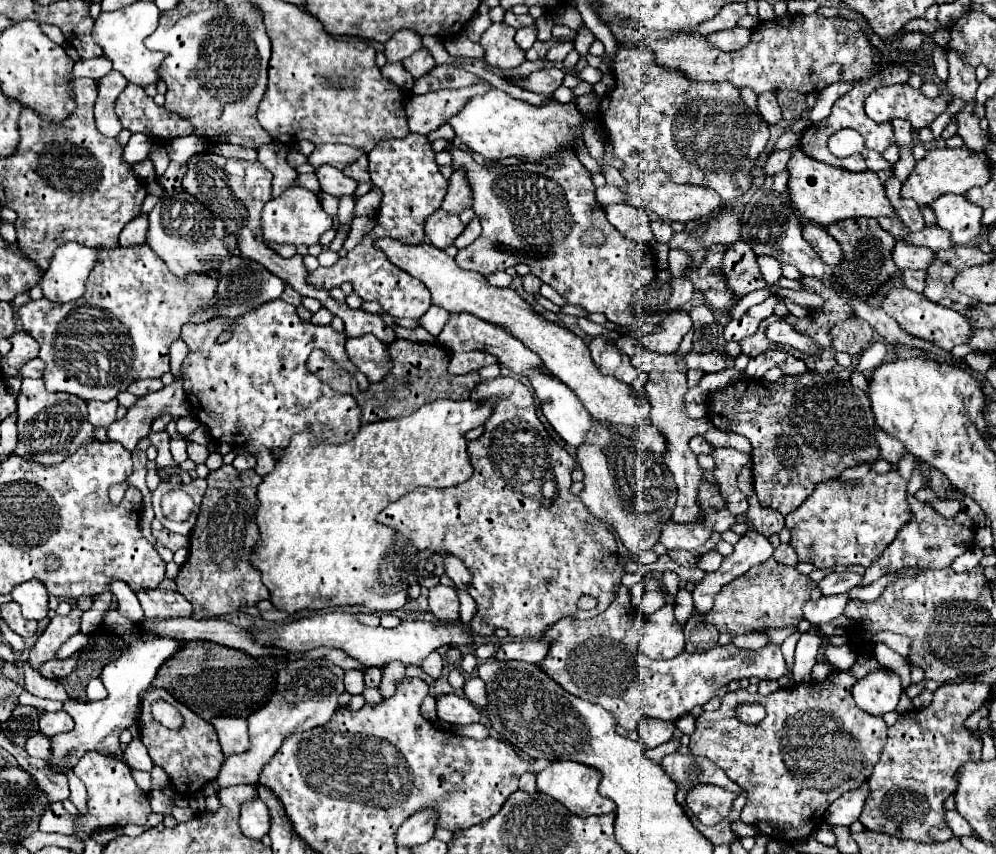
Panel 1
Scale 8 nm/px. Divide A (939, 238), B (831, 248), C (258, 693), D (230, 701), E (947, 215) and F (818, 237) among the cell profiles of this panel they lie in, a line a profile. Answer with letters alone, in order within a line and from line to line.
A
B F
C D
E

